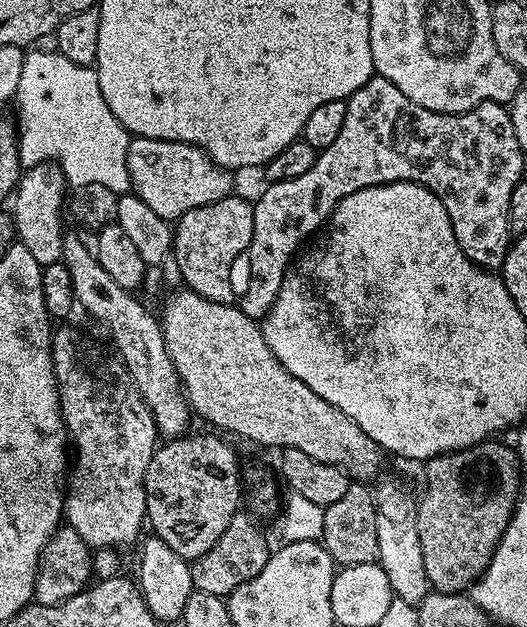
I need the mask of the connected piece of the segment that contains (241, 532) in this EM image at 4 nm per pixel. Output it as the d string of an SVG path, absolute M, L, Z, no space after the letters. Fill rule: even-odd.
M239 512L231 524L227 524L223 536L219 536L219 540L215 540L215 544L211 544L203 556L192 559L191 580L194 590L211 592L225 598L235 588L239 588L239 584L247 584L251 576L259 576L259 572L263 572L263 564L267 564L271 553L271 545L256 521L260 522L252 513Z

